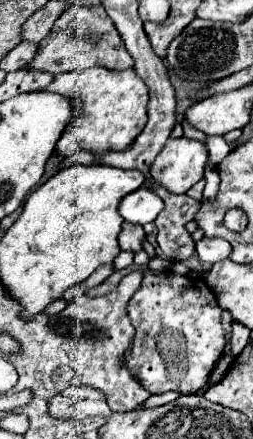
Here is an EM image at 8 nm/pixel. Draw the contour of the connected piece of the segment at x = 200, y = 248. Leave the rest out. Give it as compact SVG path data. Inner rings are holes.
M203 237L199 243L197 243L197 257L205 263L217 263L217 261L223 261L227 259L231 253L231 245L225 241L225 239L207 239Z

